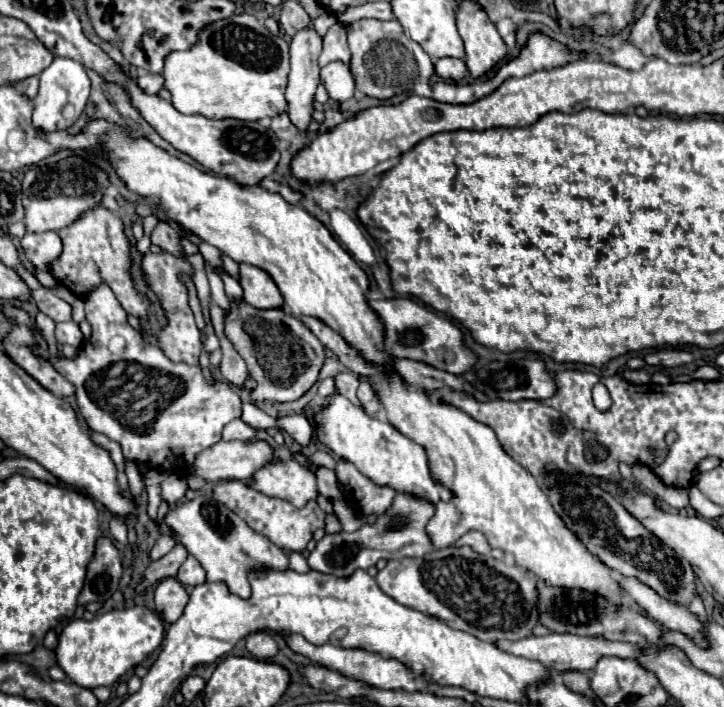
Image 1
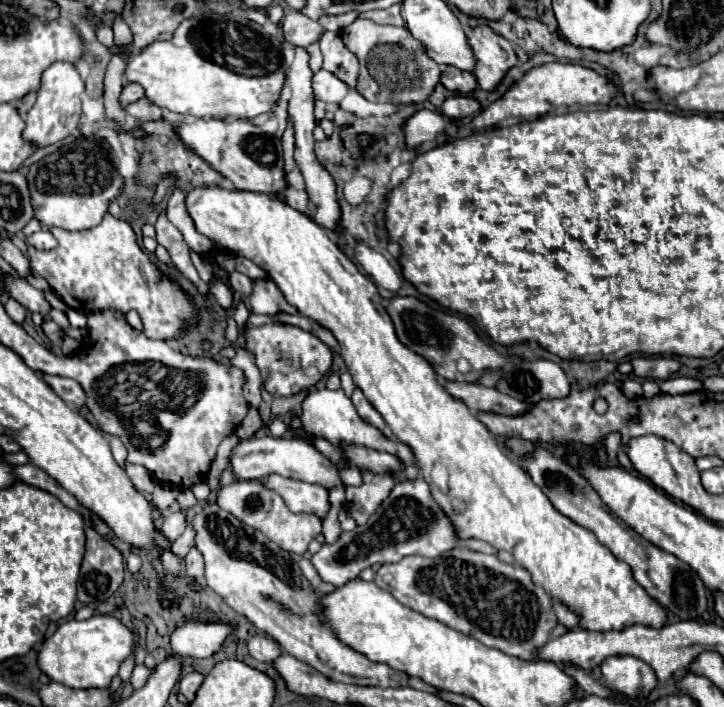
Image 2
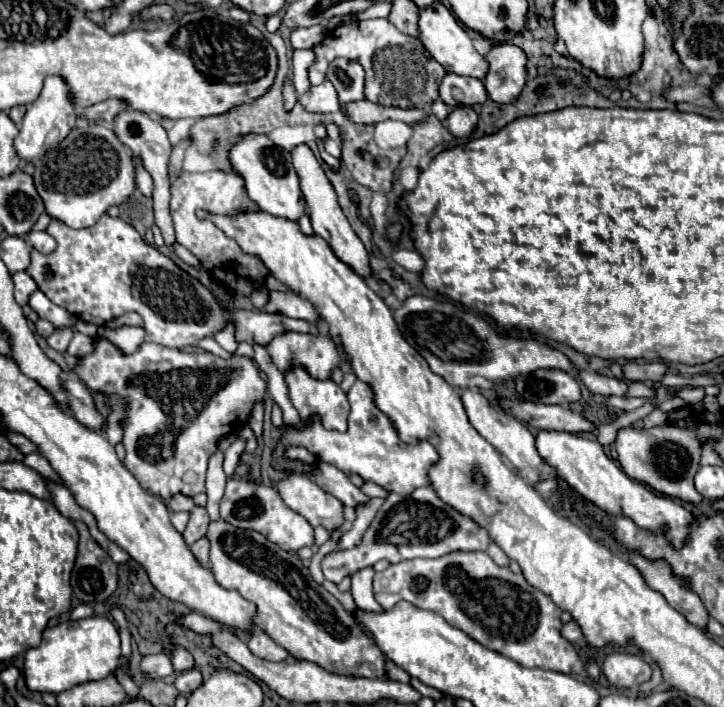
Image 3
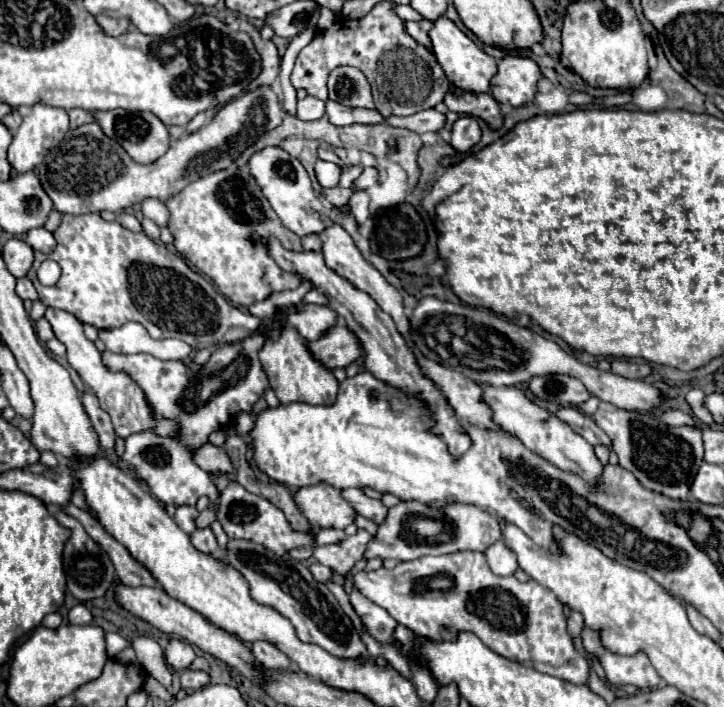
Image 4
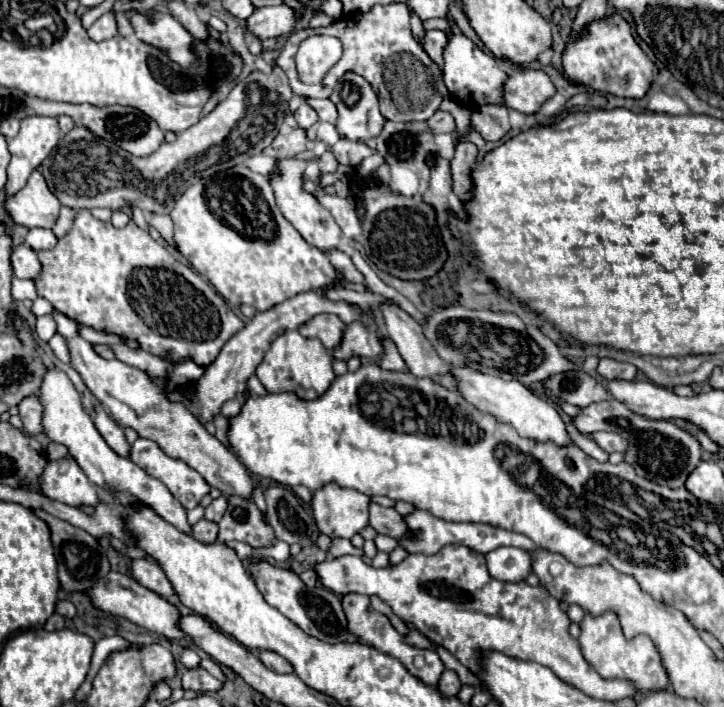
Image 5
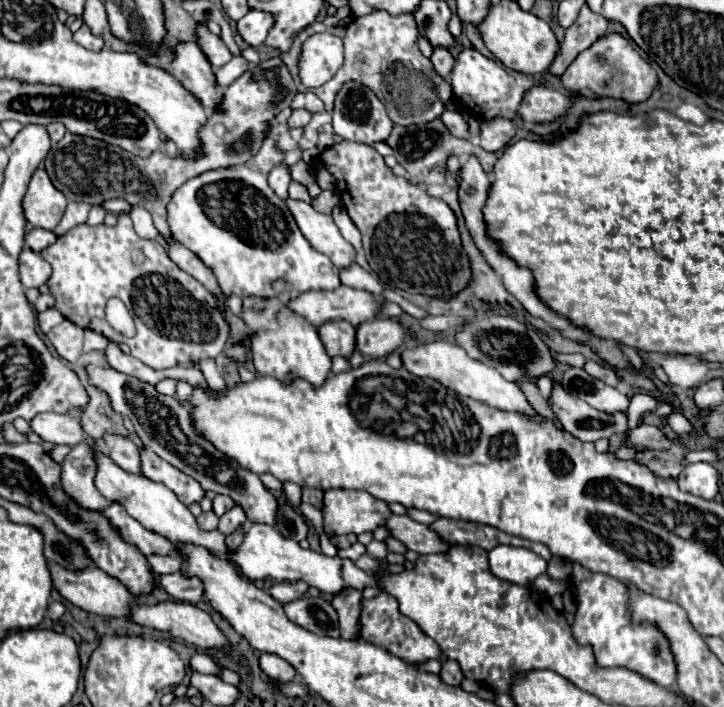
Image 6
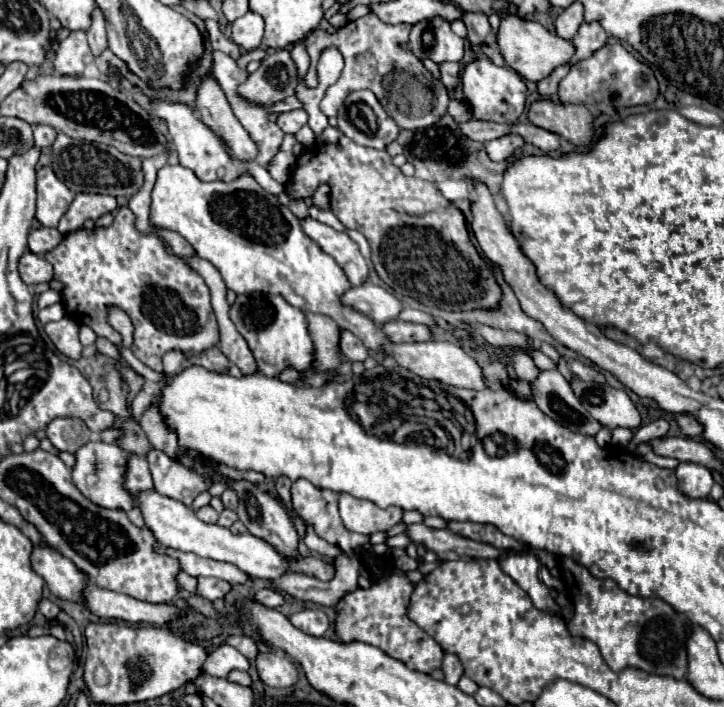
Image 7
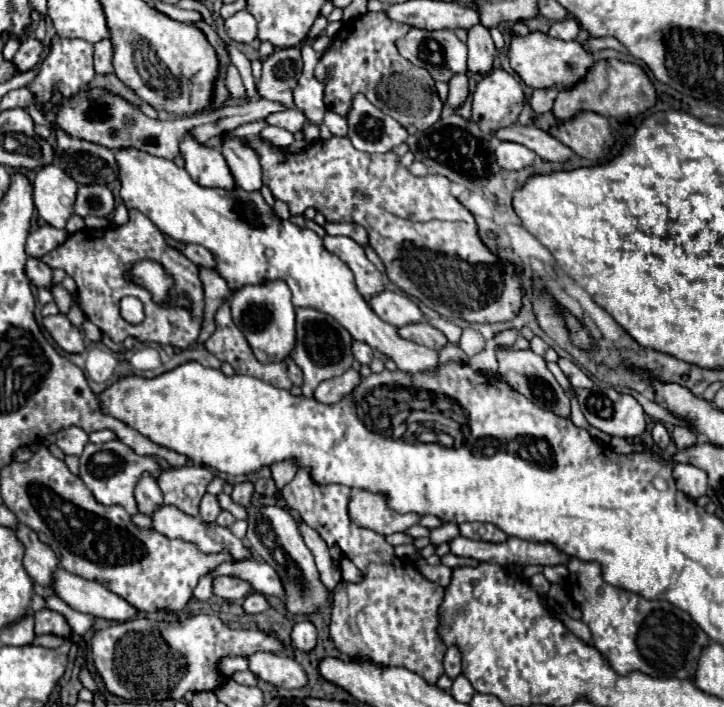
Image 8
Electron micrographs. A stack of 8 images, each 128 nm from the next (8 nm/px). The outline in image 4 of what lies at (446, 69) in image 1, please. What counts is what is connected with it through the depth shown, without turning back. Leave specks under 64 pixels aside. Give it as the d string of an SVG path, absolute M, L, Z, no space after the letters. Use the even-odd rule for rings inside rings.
M452 86L444 98L444 104L452 112L484 120L490 130L498 130L504 124L500 104L490 94L472 94L472 92L464 92Z

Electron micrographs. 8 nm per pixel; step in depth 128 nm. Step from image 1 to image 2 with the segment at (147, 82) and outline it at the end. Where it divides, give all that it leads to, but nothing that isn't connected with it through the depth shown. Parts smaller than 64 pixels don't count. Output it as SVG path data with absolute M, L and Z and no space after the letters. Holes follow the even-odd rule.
M128 84L128 86L124 86L122 92L120 92L120 106L122 106L122 110L128 104L132 104L132 102L136 102L140 98L144 98L144 88L140 84Z

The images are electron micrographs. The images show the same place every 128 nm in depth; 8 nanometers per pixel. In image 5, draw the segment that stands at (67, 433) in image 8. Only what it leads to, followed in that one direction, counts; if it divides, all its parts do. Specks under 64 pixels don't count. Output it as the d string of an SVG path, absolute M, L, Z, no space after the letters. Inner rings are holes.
M36 396L24 398L24 400L20 402L20 406L18 406L18 412L20 412L22 424L24 424L24 428L26 428L26 432L28 432L30 436L44 432L44 428L42 428L44 406L40 404L40 400L38 400Z

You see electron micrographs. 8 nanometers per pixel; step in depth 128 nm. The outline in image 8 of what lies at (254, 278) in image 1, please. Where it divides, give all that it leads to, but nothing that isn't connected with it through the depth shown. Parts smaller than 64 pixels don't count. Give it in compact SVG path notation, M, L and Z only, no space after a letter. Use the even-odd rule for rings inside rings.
M354 342L354 344L352 344L352 352L354 352L354 358L356 358L360 364L370 364L370 362L372 362L372 348L368 348L368 344L364 344L364 342Z

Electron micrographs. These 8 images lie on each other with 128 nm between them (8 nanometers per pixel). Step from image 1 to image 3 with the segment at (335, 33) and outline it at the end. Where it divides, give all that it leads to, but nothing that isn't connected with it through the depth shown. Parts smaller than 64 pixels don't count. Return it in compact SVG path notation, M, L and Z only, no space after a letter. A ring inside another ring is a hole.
M336 58L326 72L326 78L334 84L340 102L364 100L364 68L346 58Z

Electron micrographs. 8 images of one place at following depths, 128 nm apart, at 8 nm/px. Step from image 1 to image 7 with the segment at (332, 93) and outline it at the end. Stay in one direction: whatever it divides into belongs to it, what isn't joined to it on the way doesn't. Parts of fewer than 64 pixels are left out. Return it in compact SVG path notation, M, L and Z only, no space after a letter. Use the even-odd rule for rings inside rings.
M304 110L282 112L282 114L278 114L278 120L276 120L276 124L278 124L286 134L296 134L306 122L308 122L308 114L306 114Z

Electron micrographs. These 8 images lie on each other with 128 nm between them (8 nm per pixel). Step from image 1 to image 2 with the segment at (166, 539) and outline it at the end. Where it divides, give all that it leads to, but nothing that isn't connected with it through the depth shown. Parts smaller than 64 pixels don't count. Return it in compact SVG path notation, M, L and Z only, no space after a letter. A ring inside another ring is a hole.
M174 512L162 524L162 530L164 530L164 534L166 534L166 538L170 542L174 542L184 532L184 528L186 528L186 516L184 516L184 512Z

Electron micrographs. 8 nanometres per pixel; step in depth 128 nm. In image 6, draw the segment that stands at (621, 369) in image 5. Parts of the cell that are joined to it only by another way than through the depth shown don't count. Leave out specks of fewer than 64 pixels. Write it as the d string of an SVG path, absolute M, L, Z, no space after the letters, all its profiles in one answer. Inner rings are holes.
M588 360L588 362L584 364L584 370L586 370L590 376L594 376L594 378L598 378L598 380L606 382L608 386L616 386L616 384L620 382L620 380L618 380L618 376L616 376L616 372L614 372L612 368L602 366L602 364L594 362L594 360Z

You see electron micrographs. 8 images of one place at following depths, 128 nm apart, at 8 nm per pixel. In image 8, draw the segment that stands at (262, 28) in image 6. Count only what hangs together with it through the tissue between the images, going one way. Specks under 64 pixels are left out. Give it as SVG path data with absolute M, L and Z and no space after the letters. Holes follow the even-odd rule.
M246 10L236 12L232 18L224 22L228 36L236 42L252 42L256 38L256 20Z

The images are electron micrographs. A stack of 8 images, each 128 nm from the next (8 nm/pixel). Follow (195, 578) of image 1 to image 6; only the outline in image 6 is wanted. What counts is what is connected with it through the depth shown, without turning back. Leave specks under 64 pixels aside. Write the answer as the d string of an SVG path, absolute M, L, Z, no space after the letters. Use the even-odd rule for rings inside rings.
M202 512L202 514L196 518L196 522L198 522L198 526L200 526L202 530L216 530L216 526L218 526L218 516L216 516L214 512Z

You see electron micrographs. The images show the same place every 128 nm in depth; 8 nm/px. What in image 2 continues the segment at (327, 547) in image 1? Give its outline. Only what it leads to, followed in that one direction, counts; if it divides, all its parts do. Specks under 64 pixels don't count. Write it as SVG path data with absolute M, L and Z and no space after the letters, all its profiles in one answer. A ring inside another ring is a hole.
M422 478L396 480L390 496L370 516L368 524L358 526L352 532L342 532L334 544L322 544L322 550L312 556L312 564L324 582L340 588L376 562L400 562L404 556L412 554L440 556L442 552L452 550L458 540L460 538L456 536L456 528L452 528L452 520L444 516L444 510L436 504Z

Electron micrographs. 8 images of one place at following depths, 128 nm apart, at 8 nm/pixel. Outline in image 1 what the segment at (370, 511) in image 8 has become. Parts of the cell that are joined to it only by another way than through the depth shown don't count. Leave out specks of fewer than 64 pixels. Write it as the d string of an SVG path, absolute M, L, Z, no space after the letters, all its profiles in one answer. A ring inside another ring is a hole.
M286 446L274 448L274 456L278 462L270 462L258 470L252 488L266 496L288 500L296 508L302 508L308 500L316 500L316 476L306 466L294 462L292 452Z

